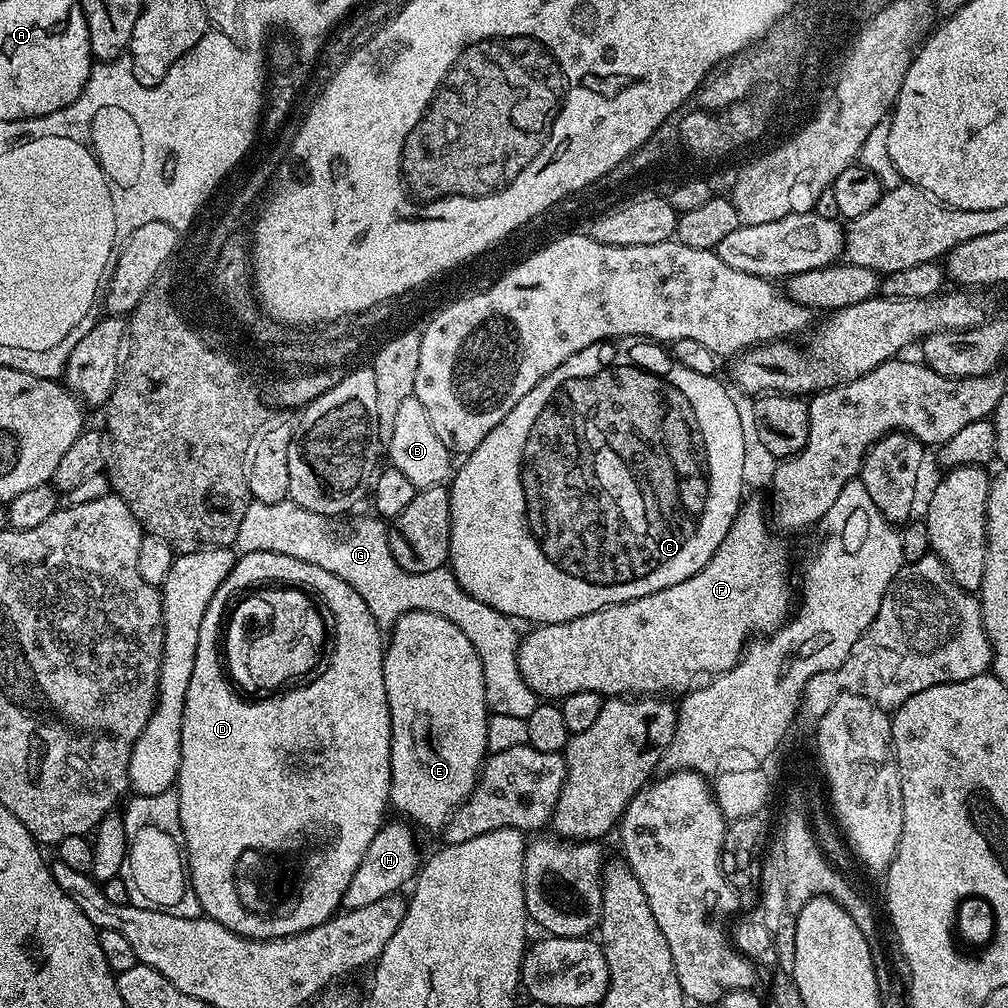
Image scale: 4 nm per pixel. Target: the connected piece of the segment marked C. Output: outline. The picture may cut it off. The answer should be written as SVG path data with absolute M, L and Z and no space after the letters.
M601 342L566 358L554 374L546 374L546 378L478 442L475 450L463 457L464 465L455 469L447 485L450 494L448 564L466 594L517 621L532 620L533 625L557 624L570 618L582 618L582 614L594 614L594 610L611 604L666 590L706 566L722 538L726 538L745 495L744 420L739 406L728 393L727 383L724 385L716 376L686 370L686 366L660 348L663 347L656 342Z

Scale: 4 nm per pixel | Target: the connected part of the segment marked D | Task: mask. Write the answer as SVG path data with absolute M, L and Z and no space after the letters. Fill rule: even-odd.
M246 552L243 553L237 559L236 565L232 567L230 570L230 574L225 578L222 582L222 586L218 586L218 590L214 594L214 598L210 602L210 606L206 610L206 618L202 618L202 630L198 634L198 646L206 646L206 644L216 644L216 620L220 620L220 607L222 606L222 602L224 602L224 596L228 596L228 592L236 592L236 588L244 588L244 584L252 584L252 580L265 580L269 586L283 586L288 580L300 580L300 584L308 584L308 588L316 588L316 592L320 592L320 596L324 596L324 600L328 600L328 608L332 608L332 612L336 612L336 628L340 628L340 644L336 644L336 660L332 660L332 669L329 671L328 676L324 676L323 679L319 679L317 683L311 683L311 688L305 689L302 691L295 691L294 694L280 694L275 698L267 698L260 700L254 706L245 706L245 704L237 704L235 700L231 698L225 698L223 695L219 696L219 694L212 694L210 690L206 690L206 688L188 688L188 693L186 694L186 702L184 703L184 713L182 714L182 722L180 725L182 726L182 738L180 739L180 773L176 776L176 783L174 785L174 791L178 794L178 814L180 815L178 821L178 832L181 832L184 835L184 842L182 838L182 848L186 854L202 854L202 852L206 852L206 858L208 860L212 860L214 856L218 856L218 854L232 854L232 858L236 858L237 852L240 852L240 848L244 848L246 845L244 844L244 840L246 840L246 832L248 830L252 830L254 826L258 826L258 822L260 822L260 826L268 826L268 824L276 824L276 832L280 832L280 830L284 830L286 826L290 826L292 824L292 830L296 830L297 822L306 822L308 820L308 816L324 816L324 820L332 820L332 824L336 824L336 828L340 828L340 844L332 844L332 848L328 848L328 856L318 856L318 880L310 880L308 883L308 888L304 888L304 892L300 892L300 897L297 900L292 900L292 904L288 904L288 908L284 908L284 912L280 912L280 916L276 916L276 920L256 920L256 916L248 916L248 912L244 912L244 918L240 918L240 916L234 916L234 908L236 908L236 912L241 912L241 908L238 908L238 902L236 906L230 906L230 908L224 908L224 914L220 916L220 918L213 918L214 922L218 922L222 926L226 926L226 930L230 930L234 934L238 934L239 936L245 936L246 938L250 938L251 940L281 940L284 936L296 936L300 932L305 932L306 930L310 930L314 926L322 926L326 921L332 919L333 916L337 915L341 911L342 905L344 903L344 895L346 894L346 886L350 886L350 878L354 874L356 870L358 870L358 862L362 862L362 854L366 854L366 848L370 846L370 842L374 842L374 834L378 834L378 830L384 827L386 823L386 817L384 817L384 811L389 811L390 808L390 793L392 790L392 771L390 770L390 754L392 753L392 727L390 726L390 710L388 709L388 699L386 698L386 682L384 681L384 654L386 651L386 640L385 637L380 637L380 632L382 632L381 625L377 624L376 619L372 617L370 614L370 610L366 606L366 602L362 602L362 598L358 594L358 590L354 590L349 584L346 582L342 582L342 578L338 578L334 574L330 574L330 570L322 570L322 566L310 566L310 562L302 562L298 558L286 558L286 554L274 554L273 552ZM324 764L329 764L332 767L332 792L316 792L316 783L320 780L320 775L324 772Z

